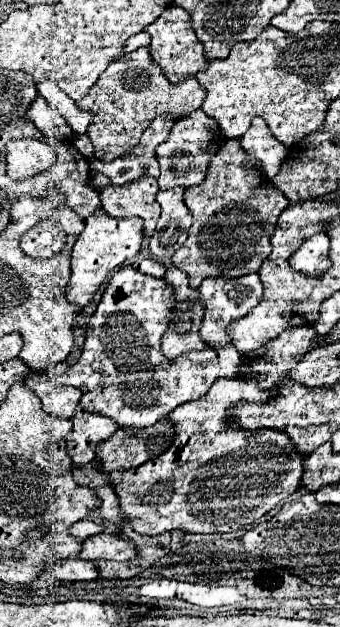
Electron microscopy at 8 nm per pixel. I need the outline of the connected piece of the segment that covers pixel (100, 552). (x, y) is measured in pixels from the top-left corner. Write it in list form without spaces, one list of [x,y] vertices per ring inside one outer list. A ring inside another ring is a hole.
[[[98,533],[82,541],[82,549],[78,553],[80,559],[110,559],[110,561],[128,561],[134,557],[134,543],[120,539],[118,535]]]

